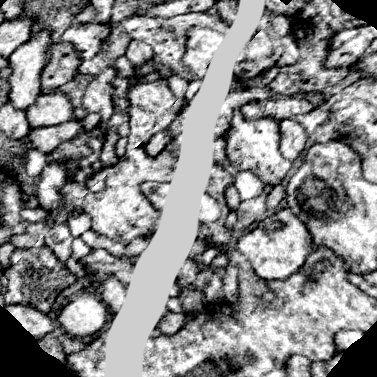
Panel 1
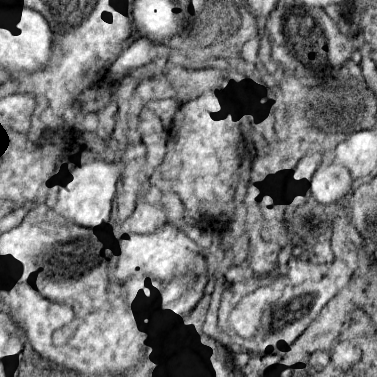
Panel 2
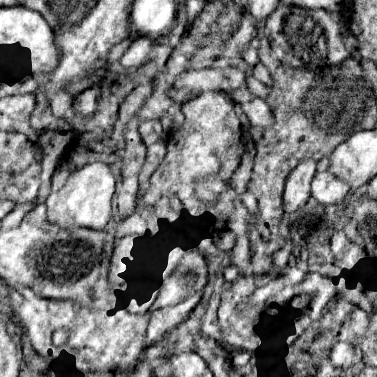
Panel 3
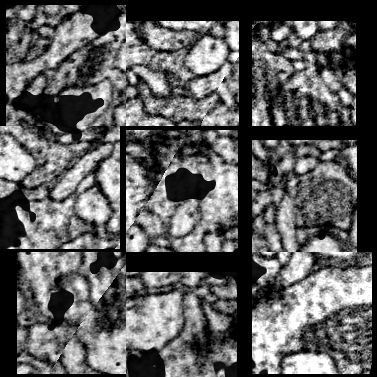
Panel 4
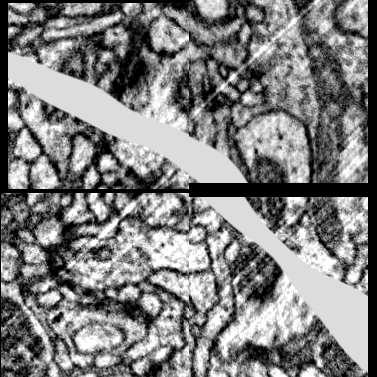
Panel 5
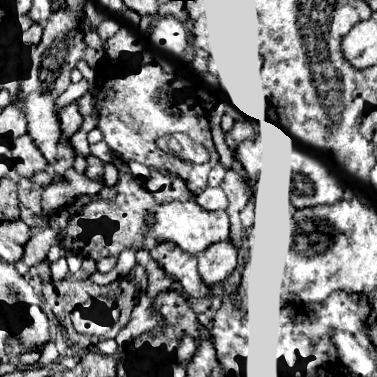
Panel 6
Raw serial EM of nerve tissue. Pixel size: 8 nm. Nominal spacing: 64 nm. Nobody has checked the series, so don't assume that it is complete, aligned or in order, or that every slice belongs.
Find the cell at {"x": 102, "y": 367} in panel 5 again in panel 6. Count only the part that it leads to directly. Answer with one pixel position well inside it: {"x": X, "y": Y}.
{"x": 108, "y": 347}

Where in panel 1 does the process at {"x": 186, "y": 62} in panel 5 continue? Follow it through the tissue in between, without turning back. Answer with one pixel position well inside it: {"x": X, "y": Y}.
{"x": 118, "y": 210}

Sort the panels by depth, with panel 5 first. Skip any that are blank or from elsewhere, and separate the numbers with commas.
5, 6, 1, 4, 2, 3

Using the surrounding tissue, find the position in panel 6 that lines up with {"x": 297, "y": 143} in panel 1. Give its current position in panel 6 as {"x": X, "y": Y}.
{"x": 229, "y": 267}

